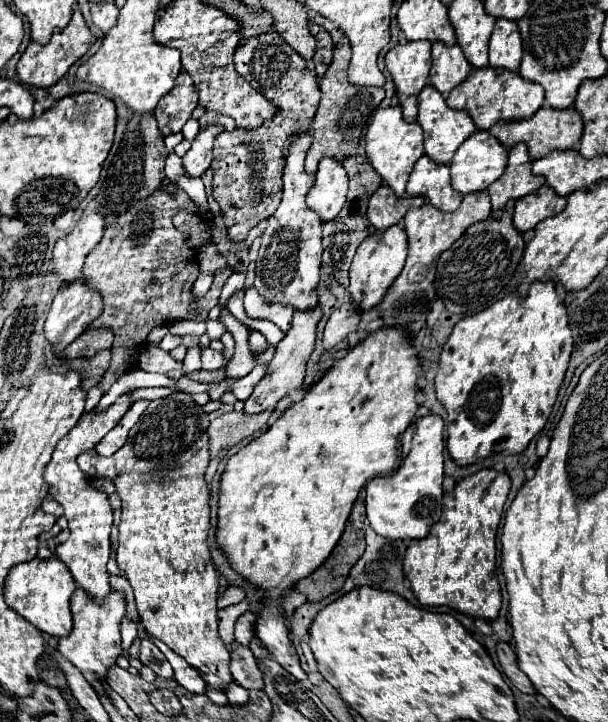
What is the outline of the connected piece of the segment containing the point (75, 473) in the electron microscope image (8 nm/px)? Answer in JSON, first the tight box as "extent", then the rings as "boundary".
{"extent":[45,393,131,603],"boundary":[[[129,393],[119,397],[105,413],[85,413],[79,423],[57,443],[53,451],[53,459],[49,461],[45,469],[45,483],[49,485],[49,495],[65,509],[65,517],[69,521],[69,531],[71,537],[57,545],[55,555],[61,559],[67,569],[71,571],[77,587],[81,587],[93,601],[101,603],[109,593],[109,573],[107,573],[107,559],[109,559],[109,533],[111,533],[111,523],[113,523],[113,513],[107,501],[107,495],[93,489],[89,485],[89,477],[77,467],[77,457],[83,451],[93,449],[113,427],[115,423],[125,415],[125,411],[131,405]]]}

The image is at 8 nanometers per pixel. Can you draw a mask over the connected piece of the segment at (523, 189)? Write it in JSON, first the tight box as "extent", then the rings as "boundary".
{"extent":[489,143,545,217],"boundary":[[[517,143],[509,151],[509,163],[505,173],[497,183],[489,185],[489,195],[493,203],[493,217],[501,217],[503,207],[509,199],[521,199],[533,191],[537,191],[545,183],[543,177],[531,171],[531,157],[525,143]]]}

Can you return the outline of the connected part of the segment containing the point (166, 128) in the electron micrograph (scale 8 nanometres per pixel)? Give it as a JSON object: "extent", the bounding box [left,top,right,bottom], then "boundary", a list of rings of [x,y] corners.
{"extent":[155,71,197,137],"boundary":[[[181,71],[175,87],[159,101],[155,109],[155,119],[159,125],[159,131],[167,137],[171,133],[179,133],[181,127],[191,119],[193,109],[197,107],[197,91],[193,87],[191,77]]]}

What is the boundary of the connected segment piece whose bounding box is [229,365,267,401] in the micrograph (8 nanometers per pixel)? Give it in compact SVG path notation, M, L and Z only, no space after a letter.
M259 365L259 367L255 367L249 375L237 379L235 383L231 383L231 385L229 385L229 391L233 391L235 397L237 397L239 401L245 401L245 399L251 395L253 387L259 383L259 379L265 375L265 371L267 371L267 365Z

